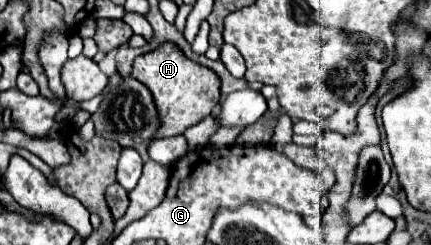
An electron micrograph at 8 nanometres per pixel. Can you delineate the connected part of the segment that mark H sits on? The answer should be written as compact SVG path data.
M163 42L159 48L151 50L149 54L137 56L133 66L133 76L145 86L149 86L157 102L157 108L161 110L163 124L161 130L157 132L157 138L183 134L189 126L213 114L213 110L219 106L221 100L221 80L217 78L217 74L211 68L189 60L181 52L181 48L171 42Z

